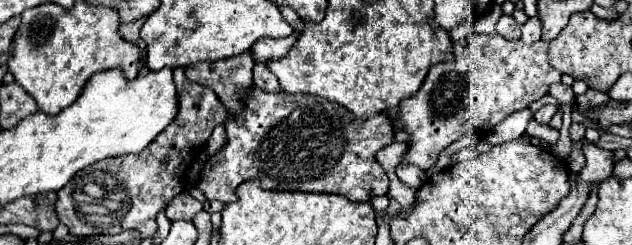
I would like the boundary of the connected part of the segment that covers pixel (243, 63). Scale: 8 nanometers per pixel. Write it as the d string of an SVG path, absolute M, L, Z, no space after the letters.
M242 52L240 56L232 56L232 60L216 60L216 62L200 62L190 64L186 68L186 78L212 88L222 104L230 112L240 112L240 96L252 88L252 52Z

